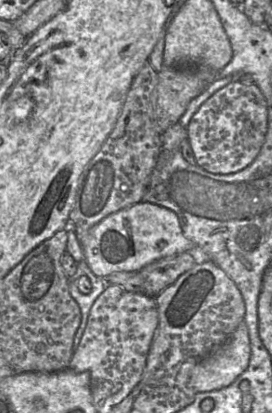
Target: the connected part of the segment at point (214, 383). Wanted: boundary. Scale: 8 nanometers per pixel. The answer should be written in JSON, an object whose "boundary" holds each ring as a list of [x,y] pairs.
{"boundary":[[[242,321],[227,341],[197,362],[190,386],[196,393],[226,387],[247,368],[249,359],[248,327]]]}

